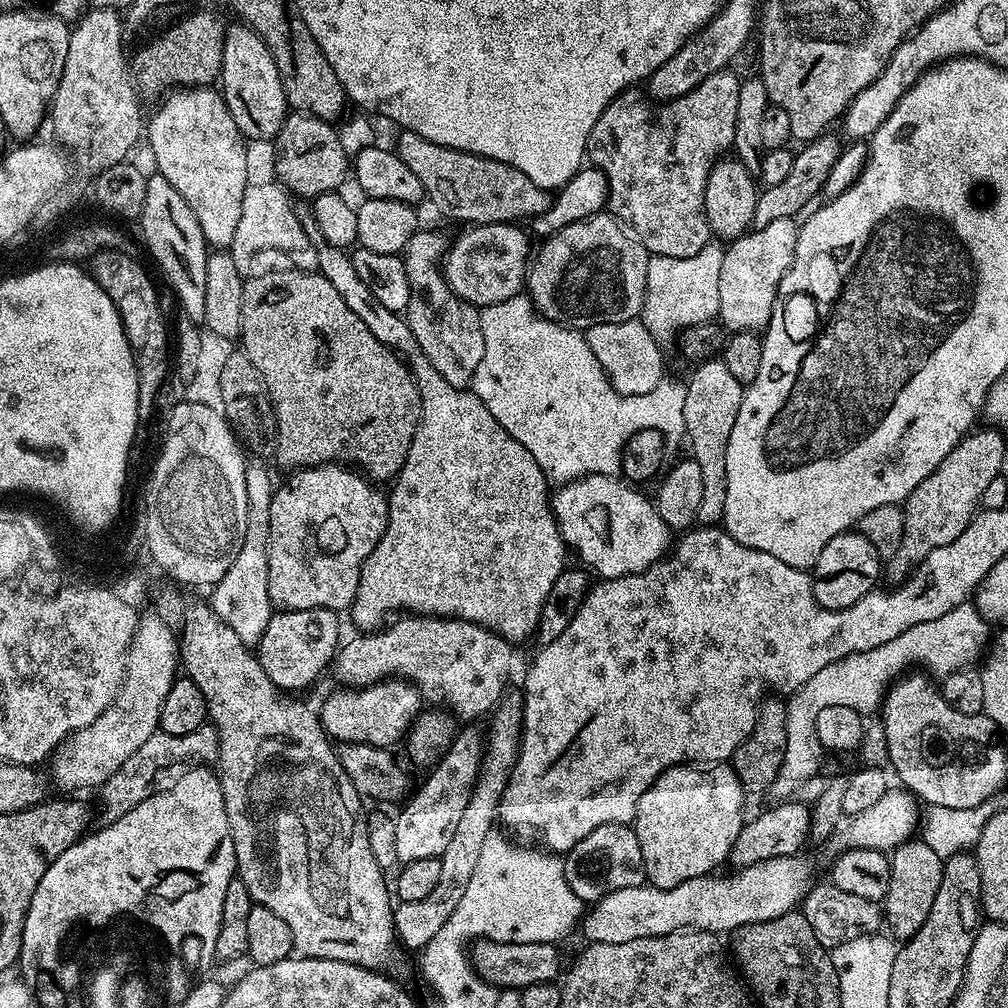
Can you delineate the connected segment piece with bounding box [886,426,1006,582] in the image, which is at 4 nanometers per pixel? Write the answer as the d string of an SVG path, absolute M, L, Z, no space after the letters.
M996 426L983 427L977 427L962 437L960 444L950 450L948 457L904 501L904 528L900 531L900 543L886 560L886 576L892 582L904 581L908 573L924 561L926 554L930 554L930 550L954 542L980 508L987 484L1005 471L1005 433Z

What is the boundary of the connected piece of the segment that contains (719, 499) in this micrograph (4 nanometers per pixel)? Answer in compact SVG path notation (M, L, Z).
M720 358L703 360L692 370L692 377L686 380L684 434L687 447L692 447L691 459L702 466L704 475L702 506L698 506L696 524L716 526L723 521L726 510L726 442L730 442L730 430L734 430L734 421L738 419L745 385L730 374L726 362Z

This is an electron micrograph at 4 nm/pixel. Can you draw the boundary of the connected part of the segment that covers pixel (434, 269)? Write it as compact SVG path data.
M417 230L408 239L402 259L406 278L410 288L406 319L418 346L426 358L455 388L468 388L472 382L474 370L482 360L482 326L480 309L458 299L444 278L442 261L446 256L446 240L440 232Z

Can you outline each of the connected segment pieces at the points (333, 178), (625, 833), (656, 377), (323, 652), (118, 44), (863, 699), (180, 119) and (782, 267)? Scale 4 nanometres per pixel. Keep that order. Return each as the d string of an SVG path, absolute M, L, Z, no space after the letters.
M289 111L284 125L274 138L276 149L276 178L293 197L313 198L322 193L339 189L350 162L338 141L336 128L327 120Z
M603 824L598 830L590 830L582 842L578 842L569 852L563 853L566 882L570 882L570 890L578 894L585 902L595 902L614 890L638 888L645 883L644 863L642 862L642 846L638 846L635 827L627 824Z
M640 318L622 322L598 322L583 329L584 340L594 350L594 358L608 375L612 389L622 396L637 396L652 392L665 375L661 345L651 336Z
M331 608L283 609L273 613L270 622L267 623L266 631L256 645L256 653L262 670L274 682L276 688L284 692L295 692L294 690L298 688L306 687L327 664L329 667L333 663L342 640L336 616L337 613Z
M92 8L85 11L68 33L66 58L50 105L50 124L52 120L53 134L61 140L59 143L69 153L77 152L80 156L89 156L90 159L97 160L100 168L119 164L127 157L124 155L135 146L136 139L139 136L141 139L142 136L139 98L141 99L138 89L130 79L130 72L126 67L121 13L115 8Z
M975 603L959 604L954 606L954 610L947 611L940 618L934 618L932 622L910 626L910 630L898 634L898 638L890 638L890 642L874 650L851 652L846 658L818 670L818 674L814 674L810 682L791 693L786 700L786 758L776 779L776 784L779 785L777 790L782 795L779 797L791 797L788 795L796 787L802 787L819 770L820 759L826 756L826 750L818 742L818 730L814 725L818 713L825 706L850 706L850 710L858 710L865 718L871 717L871 712L879 713L885 692L909 666L919 665L916 664L919 660L930 659L932 652L966 651L968 644L960 632L974 631L976 620L978 621L978 613Z
M180 86L169 91L164 98L160 109L146 120L146 140L148 136L148 148L156 159L155 171L164 176L182 198L186 198L186 206L194 210L194 218L198 218L198 226L202 226L202 234L209 245L216 250L227 249L242 214L242 194L246 186L245 137L240 135L223 96L215 87Z
M778 218L778 222L770 222L761 228L752 228L723 249L718 274L718 306L720 307L718 320L729 333L759 333L767 329L774 306L778 303L778 286L794 258L797 231L798 224L795 219Z

